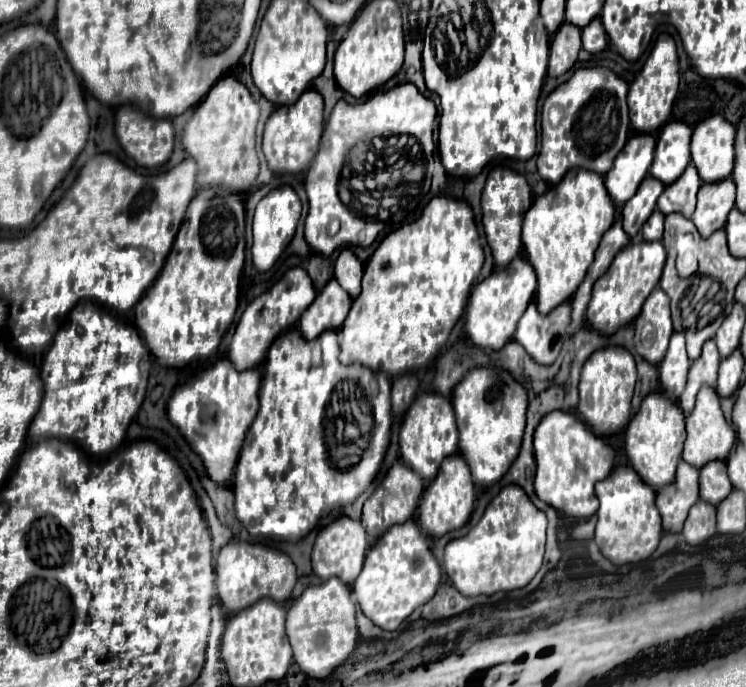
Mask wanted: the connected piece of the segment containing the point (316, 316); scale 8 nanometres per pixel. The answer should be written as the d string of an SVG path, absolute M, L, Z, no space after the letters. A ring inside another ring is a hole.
M330 280L324 290L316 296L314 304L306 308L300 320L300 332L306 340L316 338L326 328L338 330L342 322L348 316L348 310L352 306L350 294L338 284L338 280Z

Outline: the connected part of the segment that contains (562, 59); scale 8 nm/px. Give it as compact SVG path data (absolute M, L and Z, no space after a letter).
M562 24L558 32L552 38L550 44L550 62L548 62L548 74L560 76L566 70L574 66L578 60L578 52L582 48L580 42L580 28L574 28L574 24Z

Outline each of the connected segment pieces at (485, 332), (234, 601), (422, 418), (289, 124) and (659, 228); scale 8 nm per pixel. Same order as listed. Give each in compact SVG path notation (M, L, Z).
M522 256L514 258L506 268L494 270L486 280L474 286L470 294L470 302L466 308L466 334L468 338L480 346L498 350L506 342L512 340L518 320L522 318L526 306L532 302L536 292L536 276L534 268L530 268L530 262Z
M240 540L228 542L216 558L216 590L222 606L228 612L238 612L252 606L260 598L272 598L274 602L286 602L296 584L296 566L280 552L262 544L248 544Z
M420 394L406 412L400 430L400 456L408 468L418 472L424 480L434 480L440 462L458 450L458 430L454 420L454 410L448 398L440 394Z
M314 88L302 92L302 96L294 104L286 108L276 108L276 112L270 114L264 126L262 138L262 152L266 156L270 170L278 174L298 174L302 170L308 170L318 150L322 128L324 128L324 98Z
M654 210L646 224L642 226L644 240L660 240L662 232L664 232L664 214L660 210Z

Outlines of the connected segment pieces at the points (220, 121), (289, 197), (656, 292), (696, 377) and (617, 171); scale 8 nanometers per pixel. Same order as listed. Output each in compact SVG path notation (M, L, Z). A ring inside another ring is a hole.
M222 76L218 84L206 94L206 100L198 104L194 116L184 126L182 146L198 164L198 184L222 186L234 194L250 192L258 176L256 154L256 124L258 104L248 88L234 76Z
M280 186L272 192L268 192L256 206L256 214L254 214L254 244L252 244L252 260L256 270L266 272L274 266L274 262L278 260L278 256L282 254L282 250L288 246L288 242L292 240L294 232L296 232L296 224L300 220L300 212L302 212L302 202L298 198L298 194L294 192L292 186Z
M654 288L646 298L640 314L634 320L634 328L636 352L650 364L660 364L672 334L670 298L662 292L662 288Z
M708 340L702 348L702 356L698 360L692 362L690 372L688 372L688 382L686 382L686 390L680 396L680 408L684 410L684 414L690 414L694 408L694 400L698 394L700 386L716 386L716 378L718 378L718 364L720 364L720 354L718 348L714 344L714 340Z
M636 134L626 142L626 148L614 160L614 168L604 176L604 184L616 206L626 204L638 188L638 184L648 176L652 164L656 140L652 136Z

